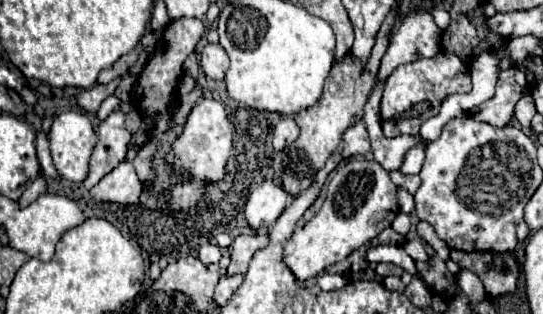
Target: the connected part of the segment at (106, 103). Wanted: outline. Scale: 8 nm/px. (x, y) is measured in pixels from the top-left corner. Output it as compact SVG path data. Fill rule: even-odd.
M111 96L111 98L103 100L103 104L101 104L99 112L97 112L97 118L99 118L99 120L105 120L105 118L107 118L111 112L119 110L119 104L121 104L121 100L119 100L117 96Z

